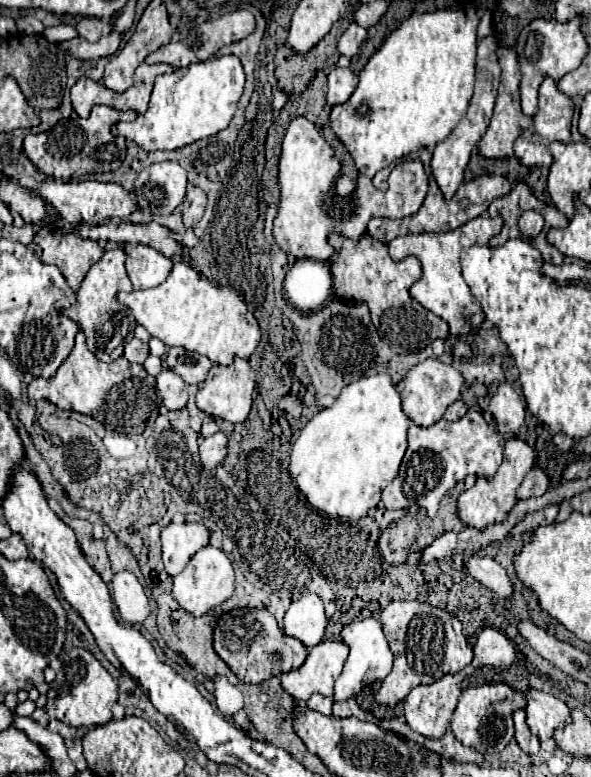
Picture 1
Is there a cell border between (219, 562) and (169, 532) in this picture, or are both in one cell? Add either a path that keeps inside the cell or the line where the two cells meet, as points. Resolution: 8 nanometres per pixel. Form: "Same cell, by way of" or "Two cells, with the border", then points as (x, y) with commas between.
Two cells, with the border (173, 577), (176, 577), (185, 569), (189, 559), (199, 549), (209, 544)

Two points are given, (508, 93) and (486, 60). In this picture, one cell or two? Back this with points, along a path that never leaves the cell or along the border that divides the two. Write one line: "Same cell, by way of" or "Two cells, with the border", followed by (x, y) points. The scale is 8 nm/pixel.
Two cells, with the border (477, 151), (481, 137), (484, 136), (489, 128), (501, 80), (502, 71), (497, 57), (498, 46)

